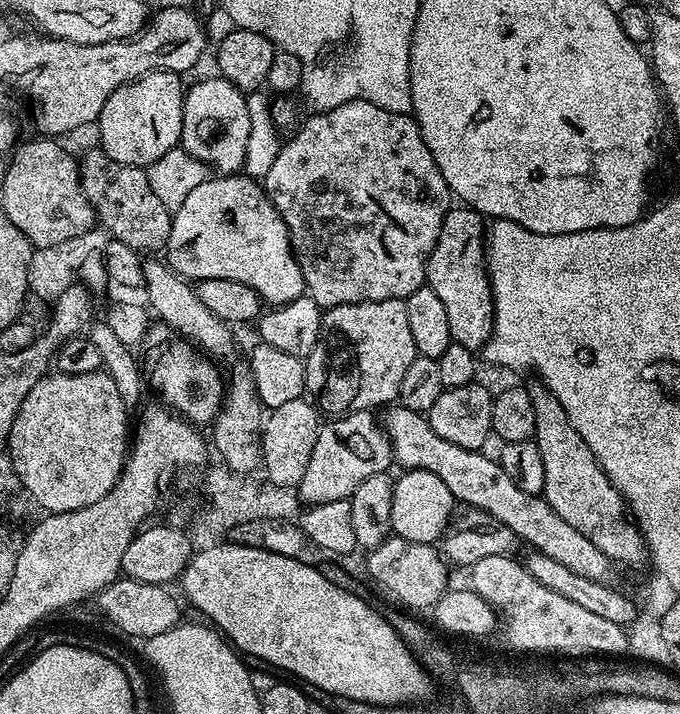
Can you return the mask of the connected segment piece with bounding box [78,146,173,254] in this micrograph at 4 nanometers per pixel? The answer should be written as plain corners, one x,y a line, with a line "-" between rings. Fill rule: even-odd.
93,146
84,157
80,156
78,167
80,189
95,210
99,227
104,227
111,239
126,242
126,246
141,254
156,254
167,249
173,213
162,206
161,200
154,195
154,190
150,190
145,169
129,164
113,164
112,159
99,146

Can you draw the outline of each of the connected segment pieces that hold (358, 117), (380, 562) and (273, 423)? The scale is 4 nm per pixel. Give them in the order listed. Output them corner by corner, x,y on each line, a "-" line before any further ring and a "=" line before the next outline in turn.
347,100
342,106
334,106
328,112
312,114
312,117
304,125
302,124
291,133
293,136
285,144
283,141
279,145
274,163
262,178
262,187
270,203
278,210
282,222
286,222
292,252
302,270
305,293
322,310
358,302
407,300
410,294
414,294
414,290
425,287
428,259
438,242
442,222
450,207
450,193
446,186
446,178
442,178
442,170
438,170
438,162
434,162
434,154
430,154
415,119
402,112
382,110
382,106
374,106
374,102
=
393,534
386,542
367,553
368,572
394,599
401,600
406,607
431,609
439,602
450,584
448,568
436,550
431,544
410,542
=
304,398
285,402
267,413
260,433
262,471
268,475
265,476
267,483
287,488
300,485
302,474
306,474
306,466
310,463
310,454
314,454
314,442
320,433
321,423
322,416
315,403

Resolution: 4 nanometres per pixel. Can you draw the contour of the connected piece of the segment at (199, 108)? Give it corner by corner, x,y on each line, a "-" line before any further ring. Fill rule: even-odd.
212,74
209,80
200,80
184,93
182,134
179,147
188,151
209,169
220,174
236,174
244,168
246,142
250,138
250,110
245,93
229,80

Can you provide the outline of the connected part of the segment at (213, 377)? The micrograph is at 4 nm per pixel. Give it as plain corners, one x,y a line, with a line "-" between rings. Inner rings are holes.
160,322
149,327
144,337
142,368
146,373
146,384
157,392
159,403
169,407
177,416
183,416
190,424
211,425
224,403
225,377
215,368
207,355
201,354
185,337
167,324

